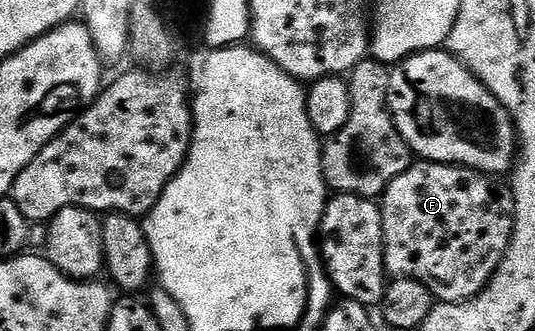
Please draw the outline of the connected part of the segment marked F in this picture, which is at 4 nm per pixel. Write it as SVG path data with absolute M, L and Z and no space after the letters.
M422 159L419 162L419 165L418 162L411 164L404 175L396 175L380 198L386 272L394 275L405 270L402 268L406 265L406 257L410 257L409 276L429 283L439 294L456 295L458 301L470 301L475 293L486 290L486 284L493 279L494 272L506 257L514 234L514 190L498 175L439 161Z

